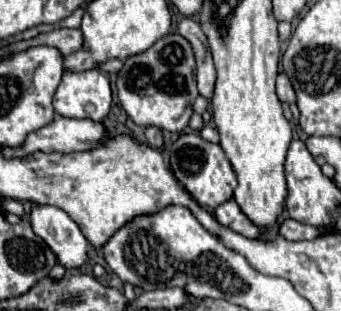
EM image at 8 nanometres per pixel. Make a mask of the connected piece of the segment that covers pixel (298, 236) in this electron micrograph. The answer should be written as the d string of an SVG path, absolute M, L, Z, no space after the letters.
M287 219L281 223L279 227L279 233L289 239L289 241L301 241L301 239L315 239L317 235L325 233L325 229L315 229L311 225L301 225L299 221L293 221L293 219Z

